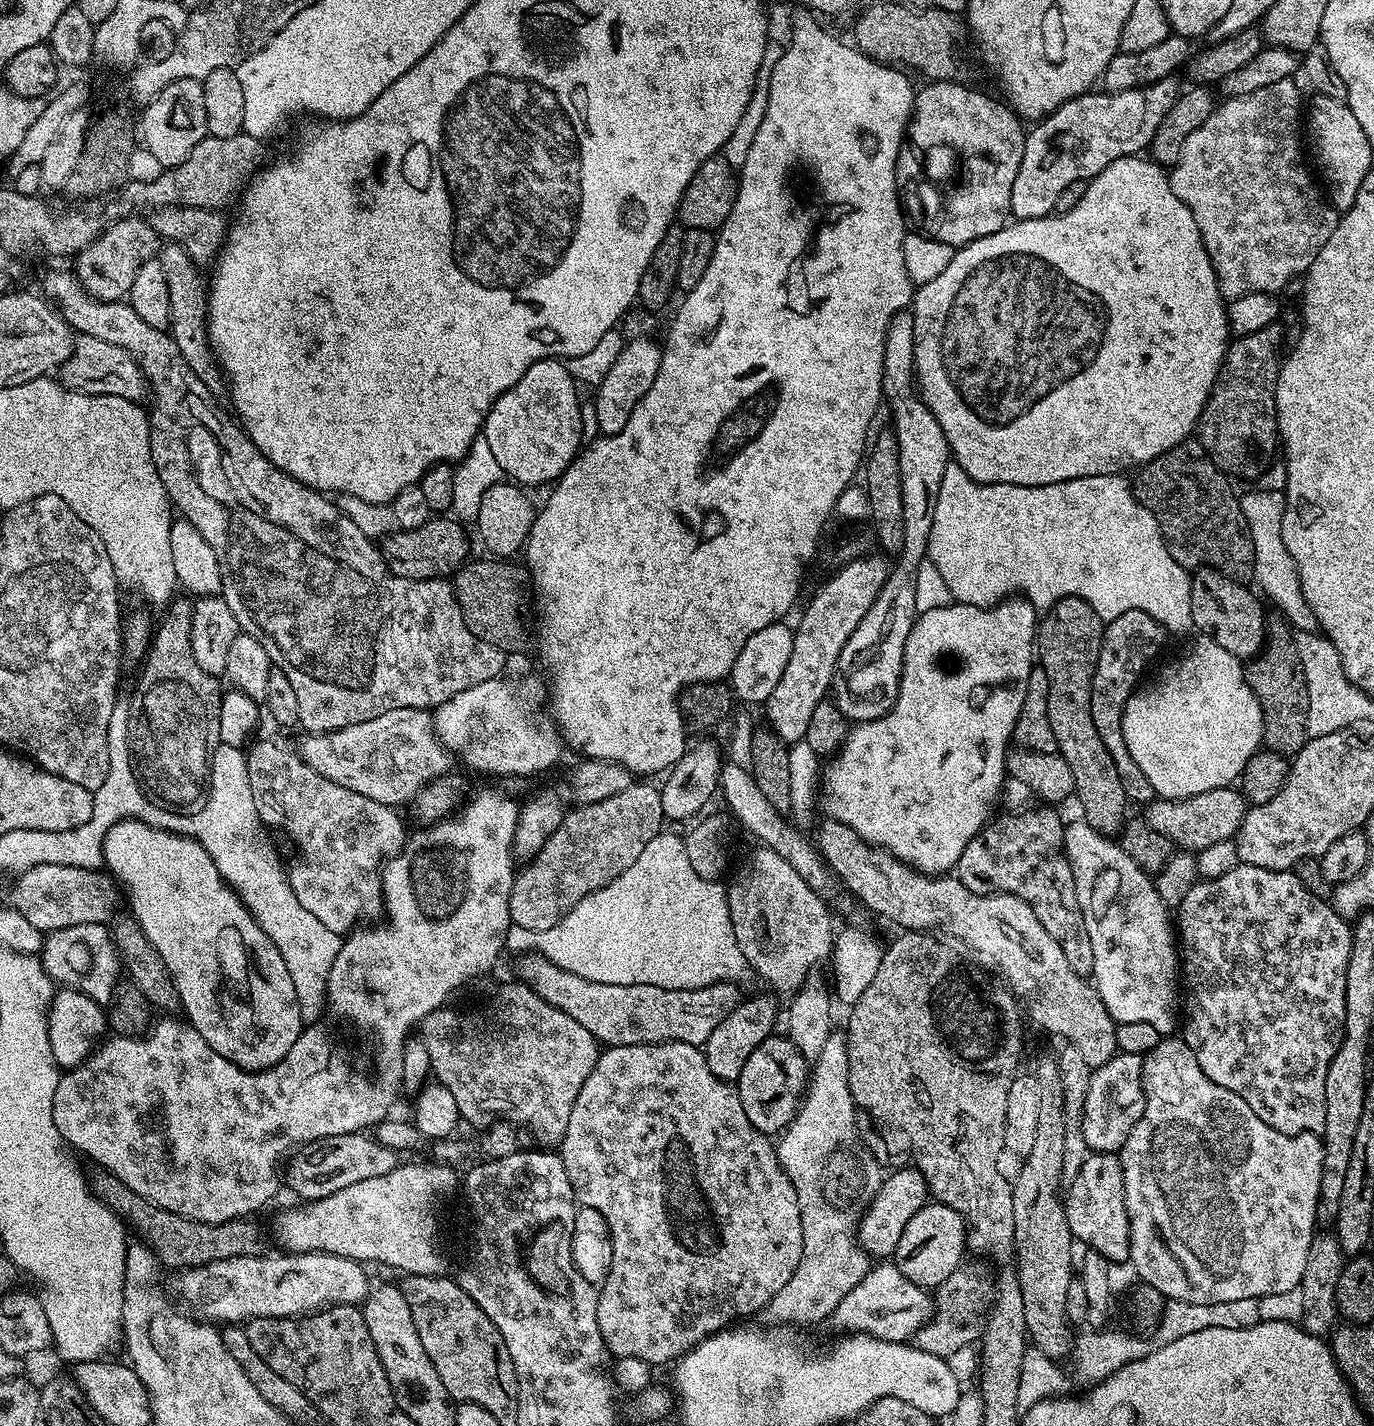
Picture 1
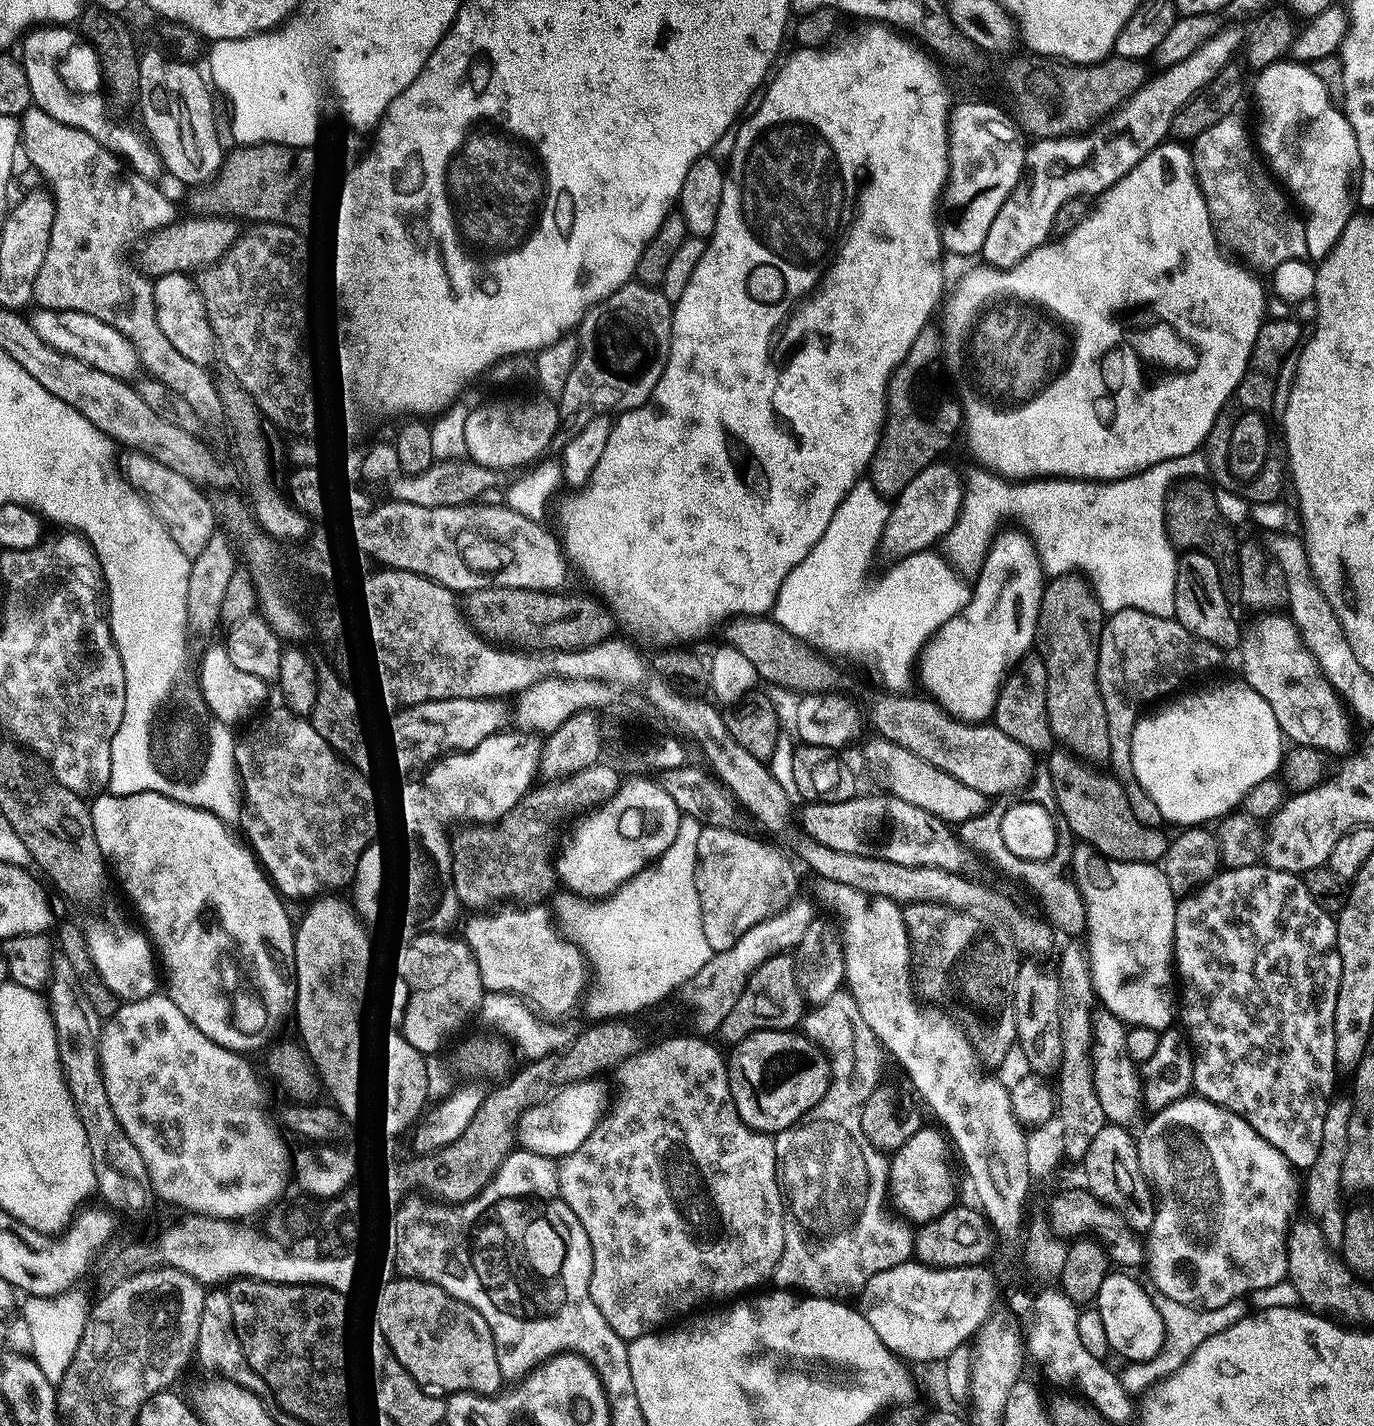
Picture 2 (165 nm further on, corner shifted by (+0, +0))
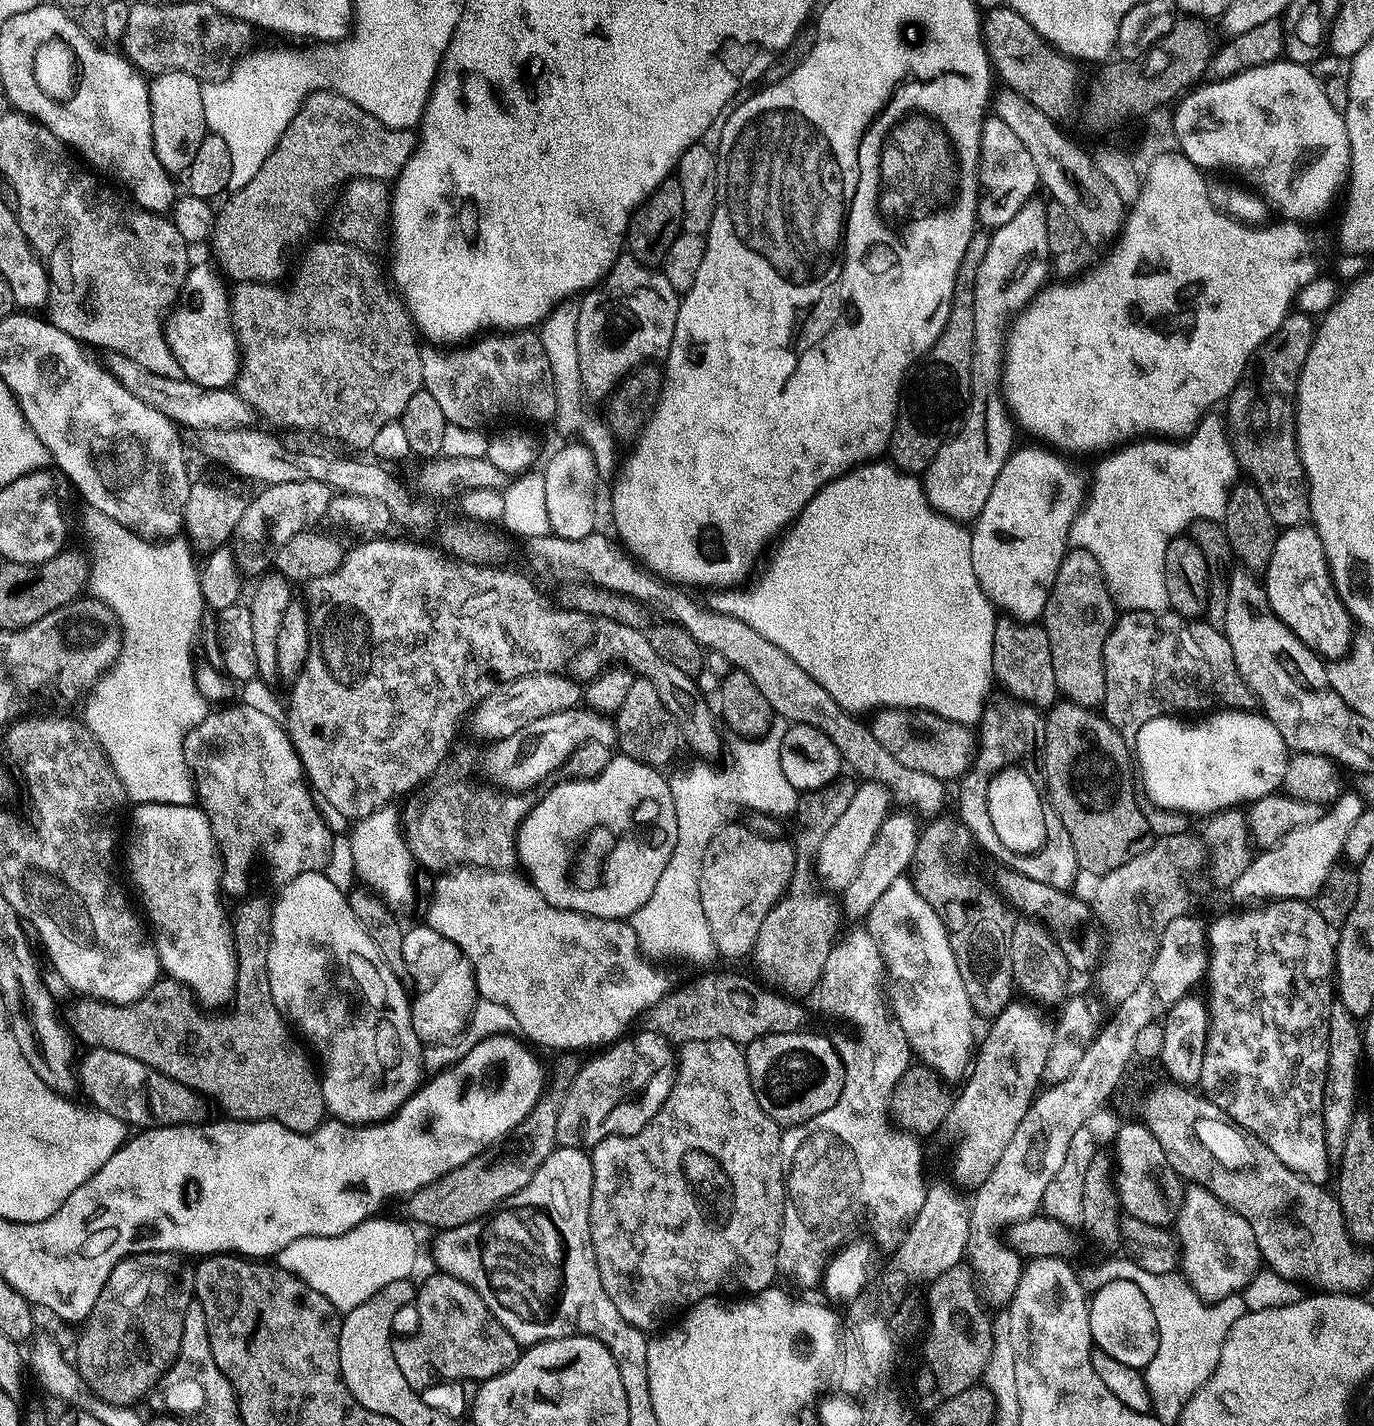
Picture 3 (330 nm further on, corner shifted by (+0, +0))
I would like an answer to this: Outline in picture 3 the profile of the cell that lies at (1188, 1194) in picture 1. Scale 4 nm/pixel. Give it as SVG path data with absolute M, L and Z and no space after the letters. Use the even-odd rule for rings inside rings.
M1192 1186L1185 1191L1174 1236L1178 1241L1179 1271L1201 1301L1215 1302L1243 1293L1254 1274L1261 1271L1258 1242L1250 1222L1219 1200L1209 1188Z

